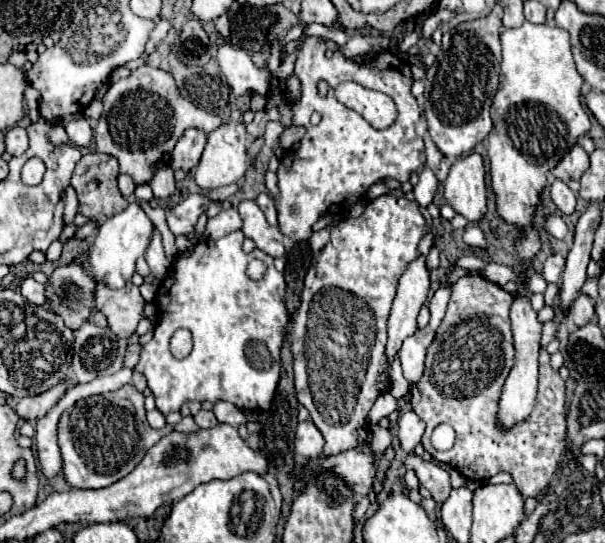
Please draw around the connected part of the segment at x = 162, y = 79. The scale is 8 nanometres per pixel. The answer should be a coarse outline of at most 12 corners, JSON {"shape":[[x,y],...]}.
{"shape":[[147,64],[111,84],[95,128],[135,184],[187,128],[221,126]]}

